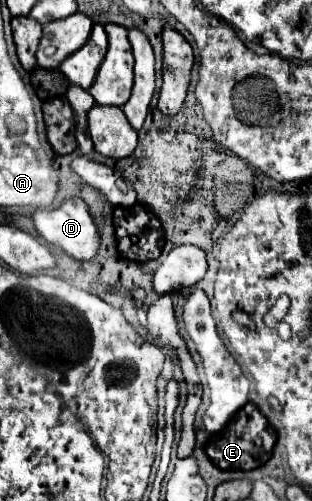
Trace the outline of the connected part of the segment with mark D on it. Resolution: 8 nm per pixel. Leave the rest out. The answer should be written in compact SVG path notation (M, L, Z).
M69 198L69 200L65 200L57 208L41 208L41 210L35 210L35 214L31 218L35 222L37 234L45 242L59 246L63 252L67 252L75 260L91 260L97 254L99 234L97 234L97 228L93 224L91 214L89 214L89 208L87 208L87 204L81 198Z

